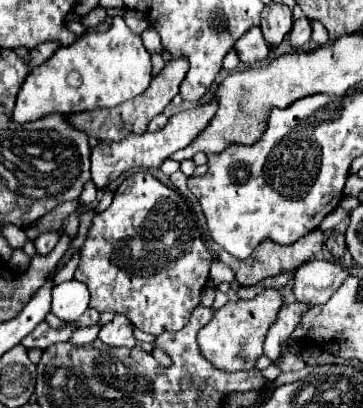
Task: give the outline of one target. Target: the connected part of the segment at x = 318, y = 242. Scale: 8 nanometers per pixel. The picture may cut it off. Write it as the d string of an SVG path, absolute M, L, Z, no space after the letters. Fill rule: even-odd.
M313 230L313 232L309 232L305 238L301 238L301 240L295 242L295 244L289 244L289 246L279 246L279 244L275 244L275 242L271 242L271 240L265 240L265 242L261 242L261 244L255 248L255 252L253 252L247 260L237 260L237 258L229 256L229 254L227 254L223 248L219 248L217 244L211 244L211 252L213 252L215 258L219 258L223 264L227 264L227 266L235 272L235 280L237 280L241 286L253 286L253 284L257 284L257 282L263 280L263 278L297 270L301 264L309 262L309 260L313 258L313 254L315 254L317 250L321 250L321 246L323 246L323 234L321 234L321 230Z

